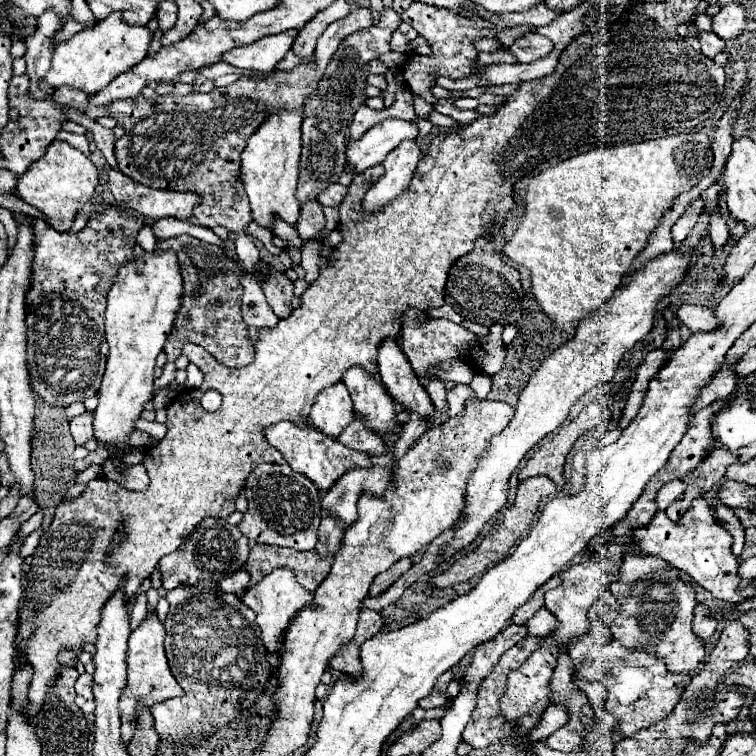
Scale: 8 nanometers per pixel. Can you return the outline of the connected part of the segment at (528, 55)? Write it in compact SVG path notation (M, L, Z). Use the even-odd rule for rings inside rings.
M528 32L520 38L516 38L512 42L512 46L508 48L512 52L512 56L520 62L520 64L530 64L538 58L542 58L544 54L550 54L552 52L552 42L536 32Z

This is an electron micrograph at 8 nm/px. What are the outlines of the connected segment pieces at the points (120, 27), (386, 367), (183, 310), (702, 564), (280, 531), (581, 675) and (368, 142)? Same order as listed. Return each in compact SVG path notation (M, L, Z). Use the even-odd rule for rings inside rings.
M112 12L106 20L102 20L94 28L82 30L56 46L52 56L52 68L48 70L44 84L50 88L70 86L86 94L96 94L102 88L106 88L118 74L128 72L128 68L144 60L150 40L152 34L148 32L146 26L128 26L122 20L120 12Z
M386 338L380 346L378 374L388 394L400 402L402 408L430 420L434 418L436 410L432 406L432 400L420 380L416 380L416 374L412 372L412 366L408 364L408 358L404 356L396 338Z
M190 234L158 240L156 252L174 252L180 264L180 274L184 278L184 294L176 314L176 324L168 342L164 344L168 364L174 364L186 342L194 342L228 368L248 366L254 360L254 344L250 344L246 324L240 316L242 286L236 260L228 258L224 248L196 240Z
M674 479L659 490L655 499L658 514L652 518L650 524L646 524L646 526L632 532L630 544L636 544L636 552L640 552L642 556L660 556L666 562L670 562L672 566L684 570L692 578L694 584L706 588L714 598L730 602L730 604L742 602L744 598L754 594L754 586L748 586L748 590L736 594L736 588L738 588L738 560L734 560L734 556L730 552L732 536L716 520L710 502L704 496L696 498L692 502L692 506L688 508L686 516L680 518L678 522L672 522L666 516L666 508L684 493L685 488L686 484L684 482Z
M258 464L244 484L248 510L238 524L244 536L260 544L288 546L296 550L312 550L316 546L316 530L322 520L320 494L314 484L288 464Z
M618 640L608 642L608 646L602 646L602 650L594 656L588 656L578 670L572 676L574 690L582 692L582 684L586 680L602 682L608 688L608 702L606 708L610 714L616 716L620 730L624 732L624 738L634 736L634 732L648 728L648 724L654 724L658 720L664 720L672 712L672 708L680 700L680 688L690 682L688 676L678 676L666 670L666 664L658 658L652 658L646 652L632 652L626 650Z
M388 118L376 126L372 126L360 140L350 140L346 148L346 164L354 168L354 174L382 164L388 152L392 152L404 140L416 140L418 126L412 120Z

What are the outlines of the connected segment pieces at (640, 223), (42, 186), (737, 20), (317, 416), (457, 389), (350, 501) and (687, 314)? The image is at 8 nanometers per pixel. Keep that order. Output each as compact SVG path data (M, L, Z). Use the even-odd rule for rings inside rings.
M676 134L676 136L664 136L664 138L656 138L656 140L648 140L648 142L638 142L638 144L622 144L622 146L612 146L612 148L594 148L588 150L584 154L572 156L564 162L558 162L556 166L550 166L548 170L542 170L538 176L534 176L528 184L528 192L526 192L526 212L524 218L518 226L518 230L514 232L514 236L510 238L510 242L506 242L504 246L504 254L514 260L516 264L522 264L530 270L532 274L532 294L536 296L538 304L542 306L542 310L548 314L548 318L560 326L570 338L574 338L576 328L580 326L580 322L590 316L590 312L594 312L600 304L604 304L614 290L620 284L622 274L628 270L630 262L636 258L636 254L646 246L650 232L658 226L658 220L662 218L664 210L672 206L672 200L682 194L688 192L690 188L696 186L698 178L708 174L712 166L712 150L710 150L710 138L706 134Z
M54 140L46 154L32 162L30 168L26 170L26 174L22 174L18 178L16 184L16 192L18 196L28 202L30 206L34 206L36 210L40 210L48 224L58 230L58 232L68 232L76 212L92 198L96 186L98 186L98 168L92 164L92 160L88 156L84 156L80 150L72 148L68 142L60 142Z
M726 4L720 8L718 14L712 16L712 32L718 34L722 40L730 40L742 34L746 28L744 8L740 4Z
M340 380L336 386L320 390L320 396L316 396L310 412L310 424L320 428L320 432L338 438L342 428L352 420L352 412L352 398Z
M454 384L450 390L448 390L448 416L446 418L452 418L456 416L458 412L462 414L464 410L464 402L470 400L474 396L474 390L468 386L468 384Z
M392 448L384 452L384 456L370 456L372 468L350 468L336 484L322 496L322 506L330 510L344 522L344 528L354 524L356 520L356 502L362 492L370 490L376 496L382 496L386 490L392 468L394 468L394 454Z
M686 304L686 306L680 306L676 310L676 320L684 326L688 326L692 332L710 332L714 330L718 324L716 324L716 318L714 318L714 312L708 308L708 306L692 306L692 304Z

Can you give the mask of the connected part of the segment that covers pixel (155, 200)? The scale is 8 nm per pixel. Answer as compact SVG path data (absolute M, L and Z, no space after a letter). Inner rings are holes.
M122 172L110 174L110 190L118 204L130 202L130 210L150 218L180 218L188 220L192 208L198 204L198 196L192 192L174 192L174 190L154 190L150 186L138 184Z

